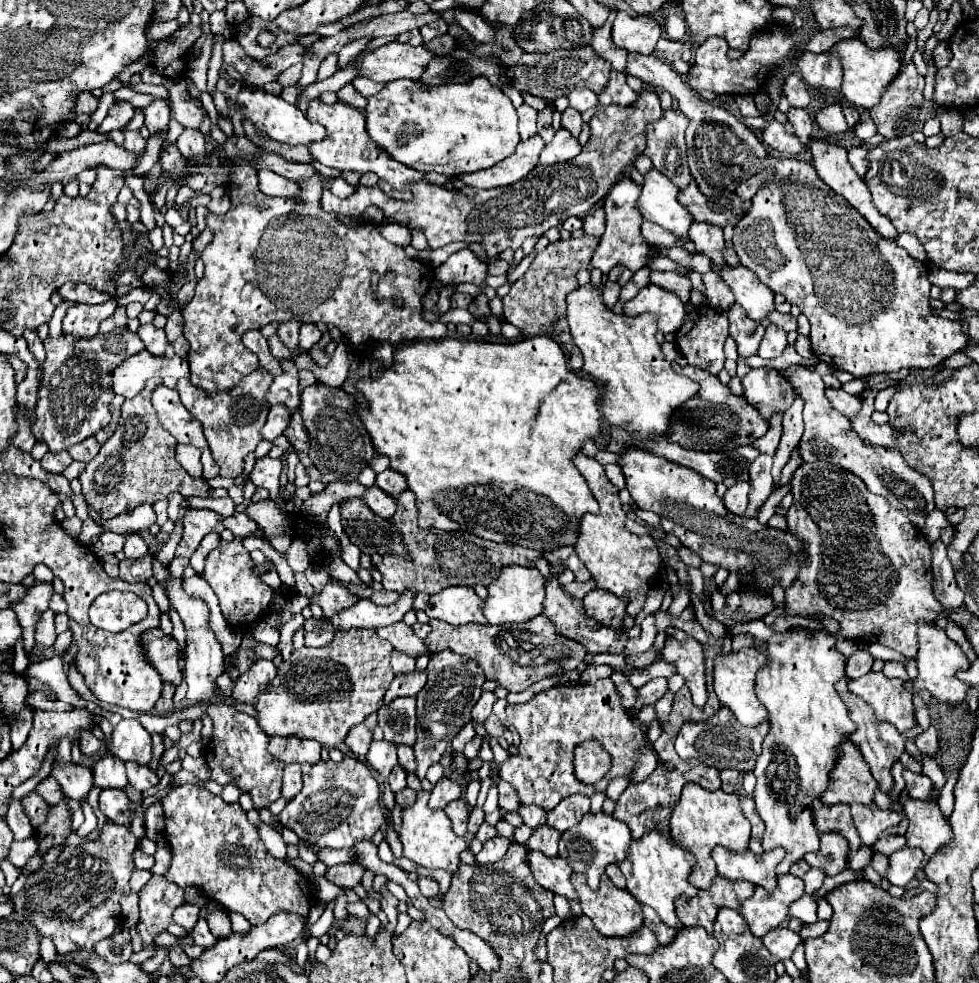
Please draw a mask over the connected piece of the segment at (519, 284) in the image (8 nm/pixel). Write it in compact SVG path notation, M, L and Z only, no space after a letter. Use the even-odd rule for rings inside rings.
M591 236L551 242L545 250L541 250L535 256L527 274L521 280L517 280L511 286L509 294L503 298L503 320L517 326L523 336L543 334L553 338L567 352L567 362L575 372L581 370L581 352L569 336L569 326L565 318L565 298L569 292L577 290L575 274L581 268L589 266L589 256L593 254L593 248L597 248L597 244L599 240Z

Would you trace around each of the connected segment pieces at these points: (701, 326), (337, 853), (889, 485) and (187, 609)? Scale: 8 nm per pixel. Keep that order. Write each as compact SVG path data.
M685 306L687 314L685 314L685 322L683 326L675 332L675 344L677 350L687 358L687 364L703 368L707 372L719 374L723 370L723 344L727 338L727 314L725 312L717 312L711 306Z
M323 848L319 852L319 860L325 862L327 866L337 866L337 864L345 864L345 862L357 862L357 854L353 850L329 850L329 848Z
M795 366L795 368L787 368L785 372L781 372L781 376L785 376L795 388L799 388L801 398L805 400L805 410L803 410L805 432L799 442L799 452L801 452L803 460L805 462L823 460L823 462L837 464L837 466L853 472L855 476L859 476L865 482L869 492L887 498L893 508L901 510L917 528L923 528L925 516L935 508L933 486L931 486L929 478L921 476L919 472L909 468L899 450L869 444L869 442L861 440L857 436L857 432L853 432L849 418L845 414L837 412L825 398L825 392L823 392L825 384L815 370L807 368L807 366Z
M153 556L153 578L157 580L157 584L161 584L165 588L167 598L169 598L169 606L181 616L185 632L187 632L185 680L189 684L189 690L187 690L189 702L203 702L203 700L217 698L215 678L223 672L223 652L221 652L221 644L217 642L213 630L209 626L209 608L207 608L207 604L201 598L187 594L183 590L183 578L173 578L169 574L169 568L165 564L161 564L155 556Z

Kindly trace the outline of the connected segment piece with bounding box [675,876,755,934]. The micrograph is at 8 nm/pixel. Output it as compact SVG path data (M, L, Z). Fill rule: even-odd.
M715 876L707 890L699 890L695 898L679 896L675 900L675 912L683 926L703 926L709 934L713 934L713 920L717 916L717 908L727 906L737 910L739 900L745 900L753 894L753 884L749 882L731 882L721 876Z

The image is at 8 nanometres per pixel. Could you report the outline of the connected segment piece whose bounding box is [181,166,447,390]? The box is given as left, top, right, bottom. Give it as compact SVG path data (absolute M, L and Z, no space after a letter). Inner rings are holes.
M237 166L229 174L229 212L209 212L205 218L205 224L213 232L213 240L201 254L205 262L205 276L197 282L195 296L181 310L185 320L183 334L191 344L191 350L187 354L191 366L191 382L197 388L229 390L237 386L241 376L257 370L259 360L241 344L241 336L247 330L259 330L265 324L275 322L275 312L291 312L291 318L297 322L333 324L353 346L367 346L377 340L399 344L411 340L441 340L447 336L447 326L443 322L437 320L431 324L423 318L421 298L431 286L431 270L419 260L407 258L403 248L387 242L381 236L381 226L387 222L355 222L351 226L341 224L339 214L329 214L321 208L323 182L319 178L303 178L295 182L299 186L297 198L269 198L259 192L255 170L251 166ZM371 270L379 272L381 276L393 272L395 280L381 280L375 294L369 284ZM393 296L401 298L405 306L393 306Z

